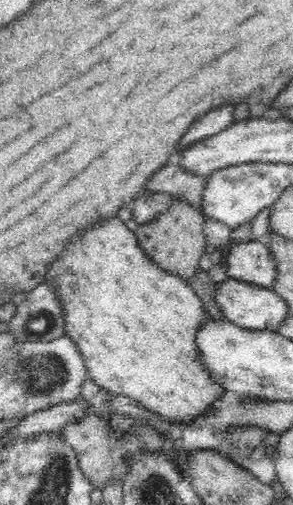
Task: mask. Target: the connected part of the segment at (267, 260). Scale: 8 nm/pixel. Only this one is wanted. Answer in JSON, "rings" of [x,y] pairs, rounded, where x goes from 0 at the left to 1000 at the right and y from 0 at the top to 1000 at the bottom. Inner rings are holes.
{"rings":[[[904,475],[795,481],[758,523],[778,547],[935,574],[942,515]]]}

